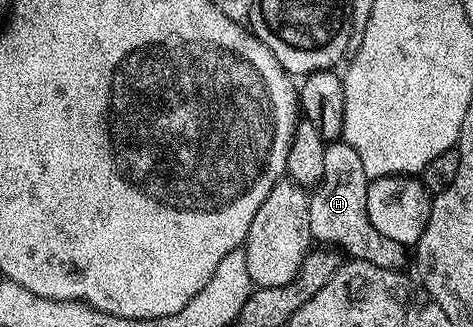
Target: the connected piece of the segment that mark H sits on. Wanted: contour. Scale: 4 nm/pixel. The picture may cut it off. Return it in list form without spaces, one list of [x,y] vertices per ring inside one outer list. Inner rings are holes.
[[[339,139],[327,144],[324,151],[322,180],[313,186],[309,194],[308,223],[310,236],[319,246],[337,247],[347,258],[372,263],[385,269],[405,270],[408,265],[407,246],[380,235],[368,219],[366,196],[371,178],[366,176],[360,155],[345,140]]]

